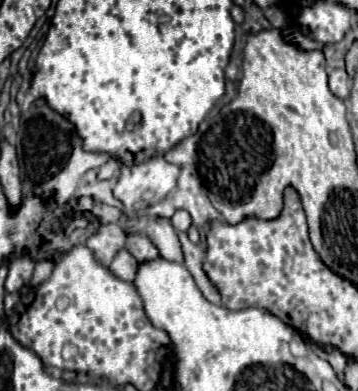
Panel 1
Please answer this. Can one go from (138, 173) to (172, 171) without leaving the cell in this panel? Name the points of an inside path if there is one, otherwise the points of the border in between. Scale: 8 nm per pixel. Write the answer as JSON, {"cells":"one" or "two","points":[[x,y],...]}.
{"cells":"one","points":[[140,180]]}

